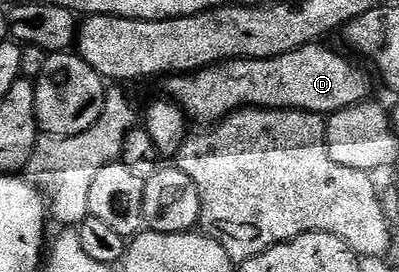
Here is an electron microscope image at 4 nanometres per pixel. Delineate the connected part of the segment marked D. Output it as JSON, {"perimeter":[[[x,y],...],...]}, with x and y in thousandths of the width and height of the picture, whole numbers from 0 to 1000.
{"perimeter":[[[774,158],[702,210],[581,217],[504,261],[431,276],[414,294],[414,346],[449,379],[496,460],[549,452],[584,408],[619,393],[664,393],[669,408],[784,408],[825,430],[867,393],[920,375],[930,360],[930,265],[817,169],[827,165]]]}

